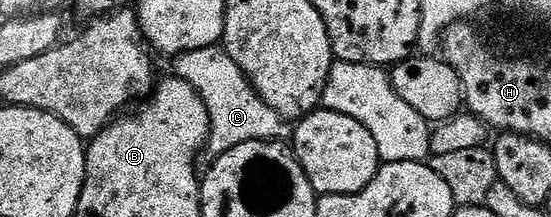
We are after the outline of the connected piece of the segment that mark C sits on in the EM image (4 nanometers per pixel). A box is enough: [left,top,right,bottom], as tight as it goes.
[174,46,289,158]

